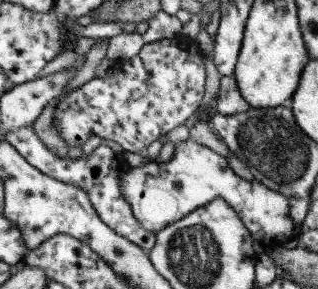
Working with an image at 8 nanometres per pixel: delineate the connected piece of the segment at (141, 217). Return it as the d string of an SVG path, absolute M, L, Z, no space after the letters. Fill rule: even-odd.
M190 138L175 145L175 154L169 161L150 161L121 174L120 191L141 227L155 233L183 219L196 208L221 198L241 218L251 237L267 247L283 245L299 235L299 229L290 216L289 200L284 195L255 179L251 182L237 176L225 157Z

